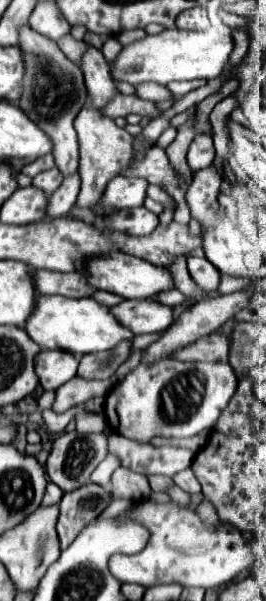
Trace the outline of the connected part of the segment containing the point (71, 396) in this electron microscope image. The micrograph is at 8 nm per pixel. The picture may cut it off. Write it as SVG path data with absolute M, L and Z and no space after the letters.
M75 376L69 382L65 382L61 388L57 388L51 410L61 414L95 396L105 396L111 390L111 386L113 386L111 380L81 380L79 376Z

